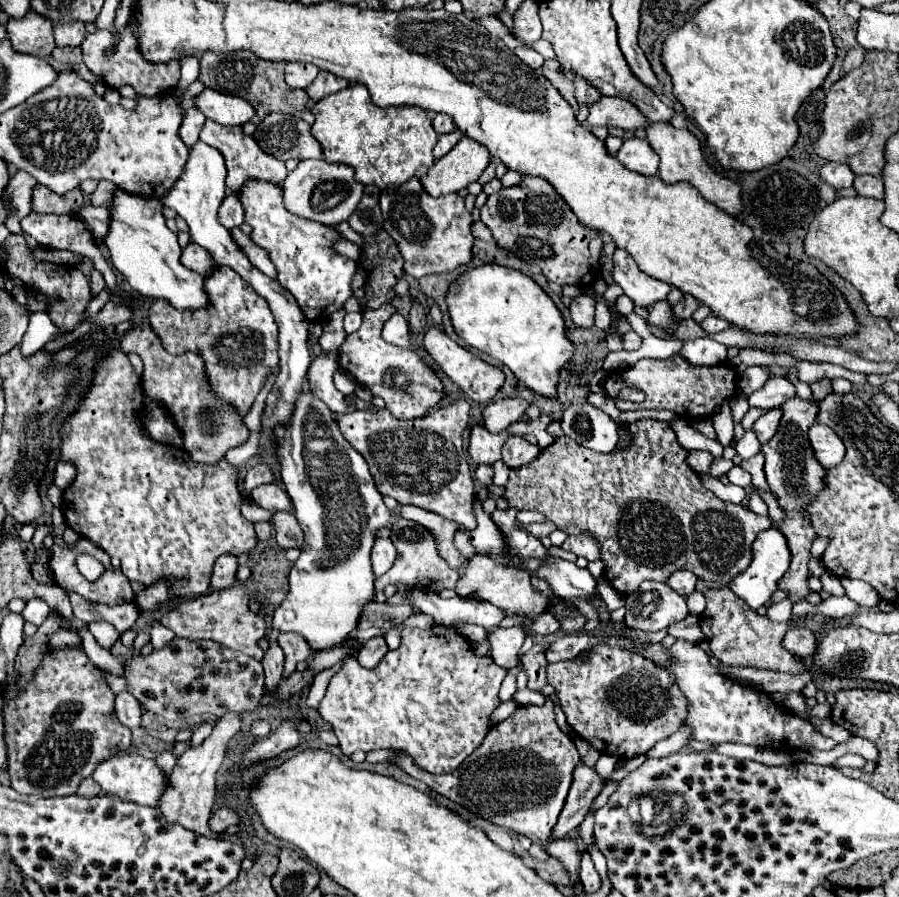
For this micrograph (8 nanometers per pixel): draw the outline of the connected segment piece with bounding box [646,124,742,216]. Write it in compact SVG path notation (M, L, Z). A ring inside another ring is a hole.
M650 124L650 128L646 130L646 140L650 142L652 150L660 156L660 170L658 176L666 182L666 184L676 184L676 182L688 182L694 188L700 190L700 194L710 200L712 204L716 204L720 210L738 216L742 212L742 196L740 196L740 184L736 184L734 180L718 174L702 156L700 150L700 142L698 138L688 132L688 130L678 130L672 124Z

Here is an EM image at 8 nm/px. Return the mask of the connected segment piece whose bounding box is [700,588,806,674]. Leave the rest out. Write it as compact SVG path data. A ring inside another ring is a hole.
M712 588L704 592L706 596L706 610L700 618L700 628L710 644L712 654L724 662L724 664L738 664L738 666L754 666L764 670L776 670L776 672L806 672L806 666L790 654L786 648L782 648L782 638L786 634L786 628L802 626L802 618L790 620L784 624L774 624L766 616L758 616L754 610L748 610L748 604L734 596L728 588Z

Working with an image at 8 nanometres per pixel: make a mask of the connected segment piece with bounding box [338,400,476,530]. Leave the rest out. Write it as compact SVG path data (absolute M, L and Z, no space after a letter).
M458 400L406 422L396 420L386 408L378 412L354 410L338 416L338 426L344 438L368 462L370 474L382 496L392 496L400 504L436 512L472 530L476 526L472 514L474 482L462 450L462 432L468 426L468 412L468 400Z

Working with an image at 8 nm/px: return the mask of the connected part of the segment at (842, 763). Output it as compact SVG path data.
M846 754L836 762L833 763L833 767L841 768L841 767L850 767L850 768L863 768L866 760L861 758L858 754Z

